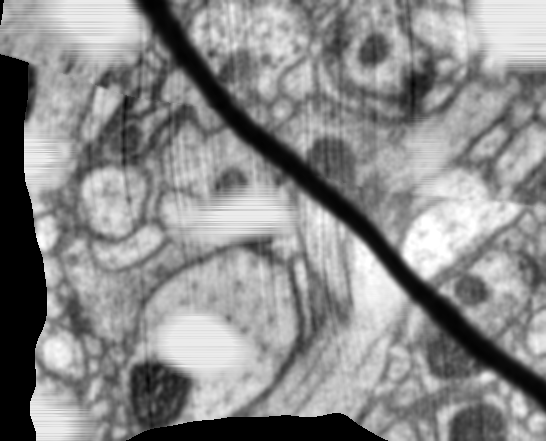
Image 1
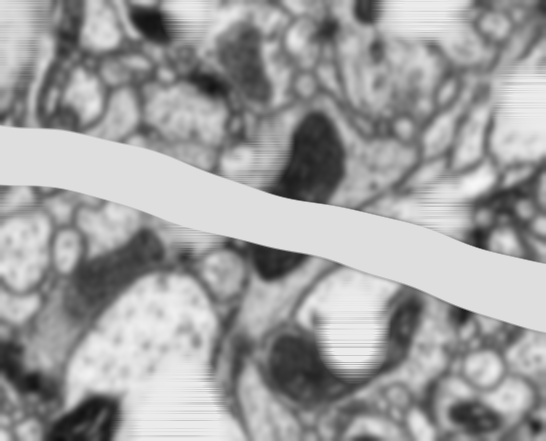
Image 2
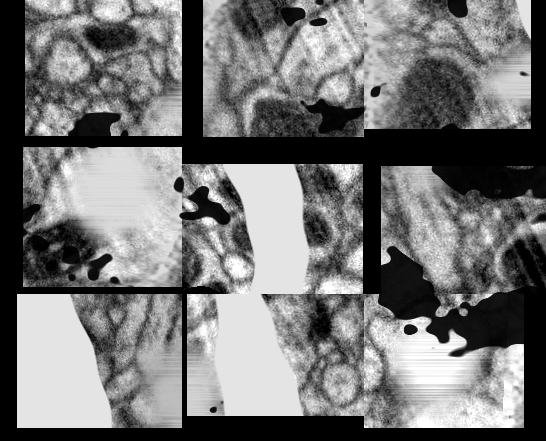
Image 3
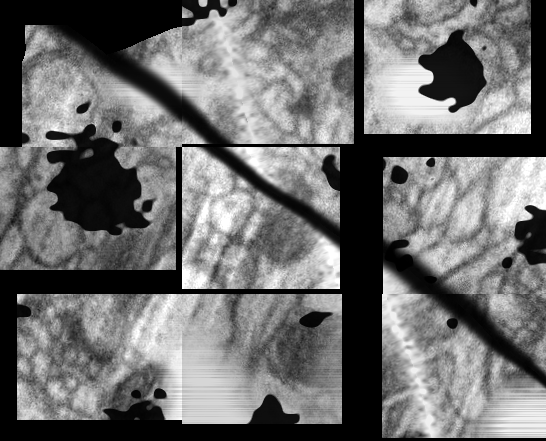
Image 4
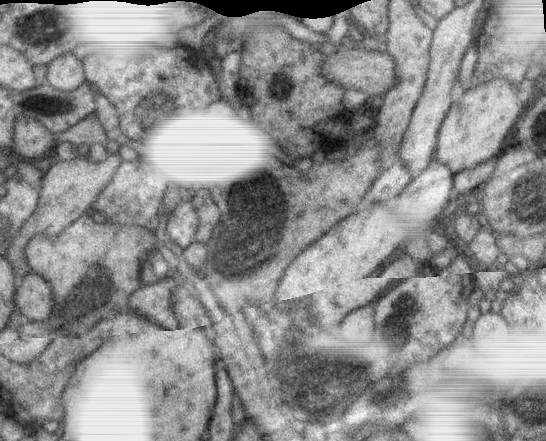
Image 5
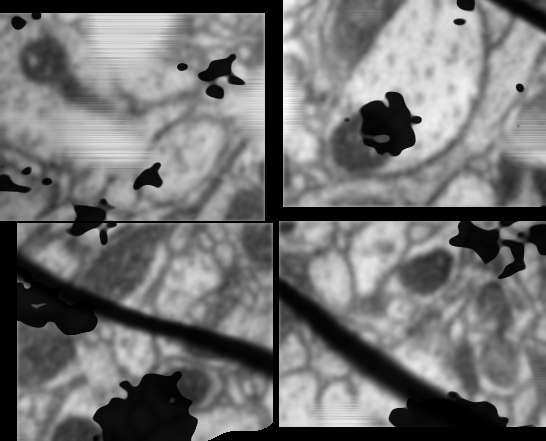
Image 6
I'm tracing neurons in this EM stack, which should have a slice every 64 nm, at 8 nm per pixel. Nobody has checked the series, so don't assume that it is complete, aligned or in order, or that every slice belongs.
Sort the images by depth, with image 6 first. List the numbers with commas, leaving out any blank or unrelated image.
6, 4, 2, 3, 5, 1

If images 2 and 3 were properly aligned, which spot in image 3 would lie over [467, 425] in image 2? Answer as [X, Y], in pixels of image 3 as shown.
[315, 190]

